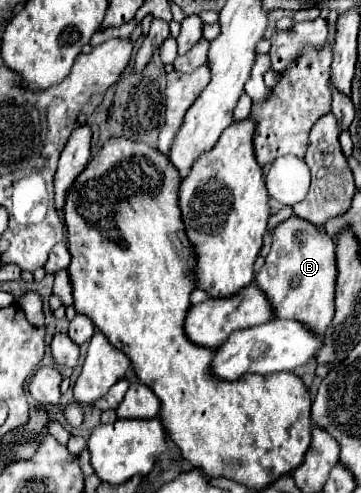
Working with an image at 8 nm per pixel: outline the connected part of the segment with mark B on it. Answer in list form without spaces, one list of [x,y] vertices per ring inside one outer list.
[[[301,217],[285,219],[271,231],[271,237],[271,251],[255,275],[259,289],[269,297],[277,317],[295,319],[317,333],[325,333],[335,313],[337,257],[333,237],[329,237],[323,227],[301,221]]]

